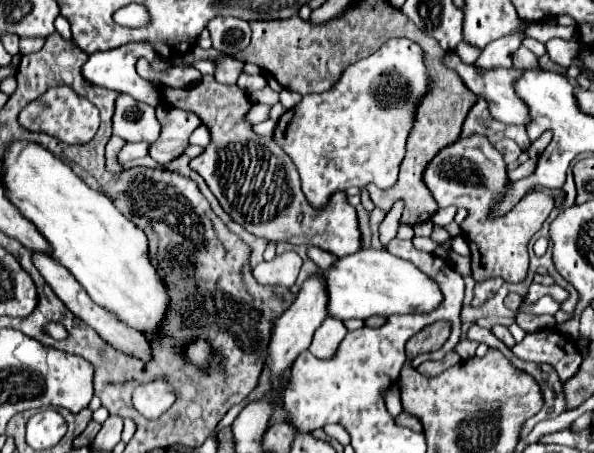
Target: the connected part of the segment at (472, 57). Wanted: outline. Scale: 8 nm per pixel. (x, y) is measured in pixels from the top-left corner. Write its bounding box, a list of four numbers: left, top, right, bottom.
[455,41,483,63]

